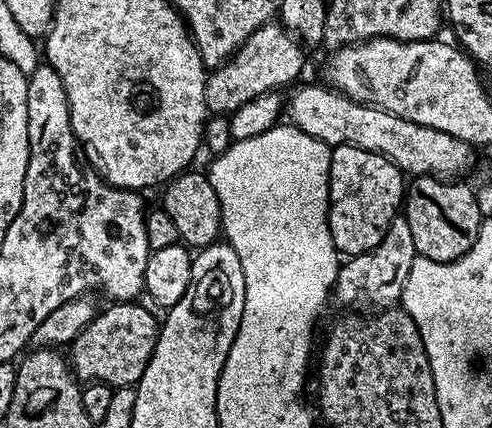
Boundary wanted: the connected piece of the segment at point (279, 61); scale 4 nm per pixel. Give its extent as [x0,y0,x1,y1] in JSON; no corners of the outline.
[206,22,305,116]

